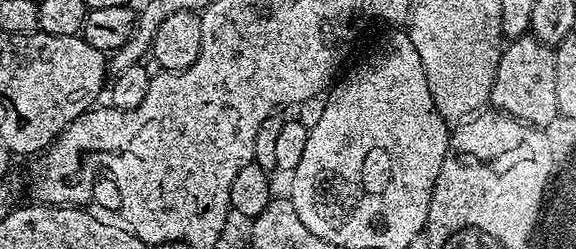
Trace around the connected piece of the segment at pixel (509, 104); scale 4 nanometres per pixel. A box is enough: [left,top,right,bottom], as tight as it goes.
[491,34,560,129]

